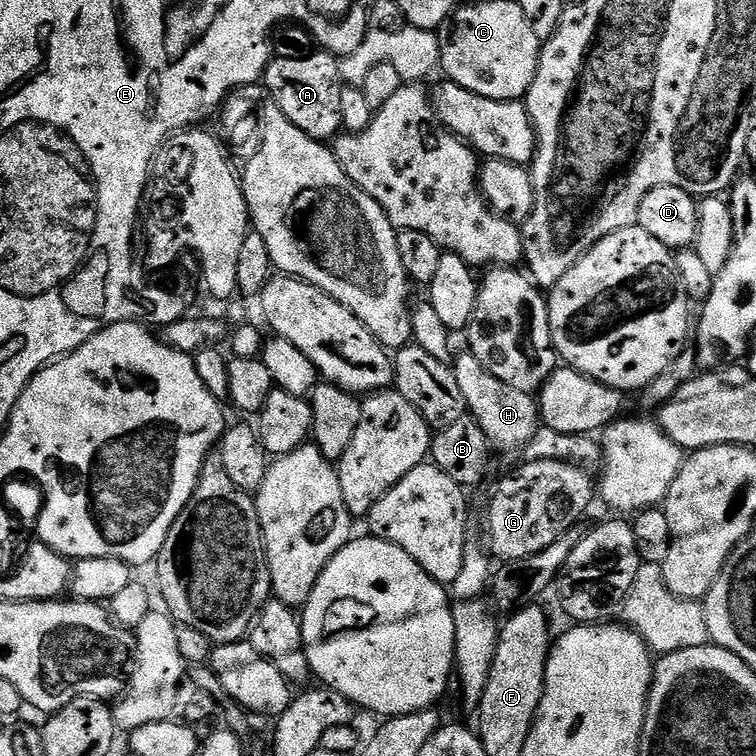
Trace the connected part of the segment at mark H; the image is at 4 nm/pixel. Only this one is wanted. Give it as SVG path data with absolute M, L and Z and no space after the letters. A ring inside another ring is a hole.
M470 350L457 355L454 360L454 371L458 378L458 387L462 390L462 398L466 398L471 419L486 434L489 445L493 449L501 448L504 452L512 452L515 448L523 449L531 441L538 427L538 404L529 393L514 390L514 386L506 386L502 378L494 378L478 358Z

